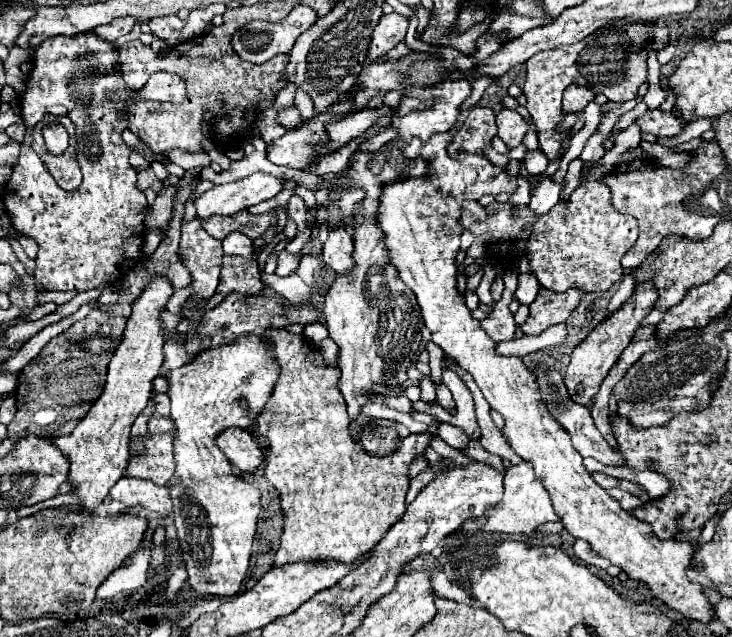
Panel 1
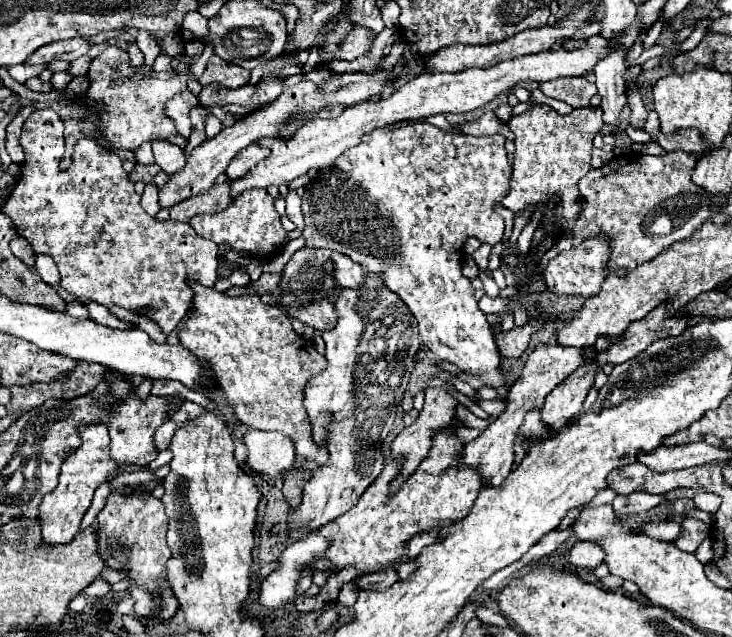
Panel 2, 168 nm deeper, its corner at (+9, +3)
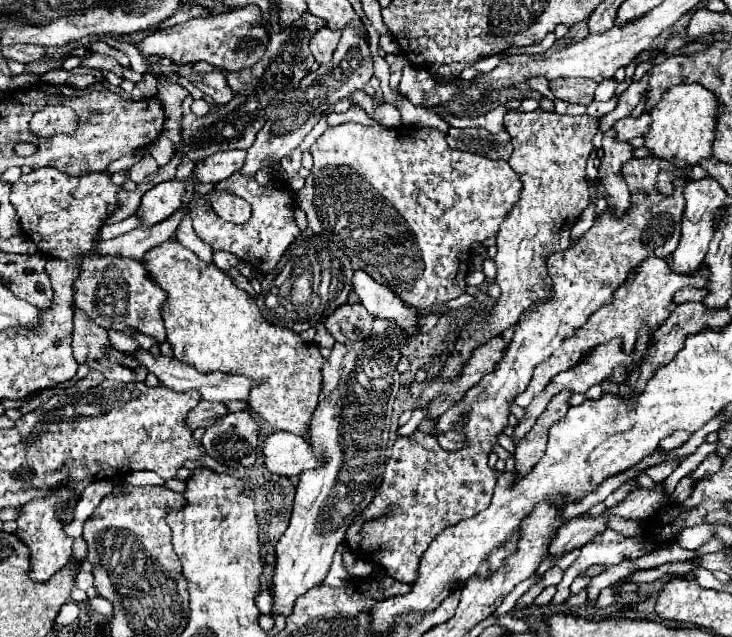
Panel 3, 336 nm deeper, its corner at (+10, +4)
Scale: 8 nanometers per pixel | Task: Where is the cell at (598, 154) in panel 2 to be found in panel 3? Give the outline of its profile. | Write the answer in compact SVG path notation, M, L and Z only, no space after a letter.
M592 197L592 201L590 201L590 207L582 213L582 217L574 223L574 229L572 229L572 237L570 237L570 241L572 241L572 245L590 229L594 225L594 197Z

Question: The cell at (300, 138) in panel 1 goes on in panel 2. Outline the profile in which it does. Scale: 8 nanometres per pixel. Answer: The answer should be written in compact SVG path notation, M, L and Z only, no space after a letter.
M251 144L251 146L247 146L247 148L243 148L243 150L237 152L237 156L227 166L225 174L229 178L241 178L249 170L253 170L259 162L263 162L267 156L269 156L269 148Z

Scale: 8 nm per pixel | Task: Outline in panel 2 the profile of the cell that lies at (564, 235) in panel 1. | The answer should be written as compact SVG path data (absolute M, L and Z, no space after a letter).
M607 234L587 236L581 242L581 246L559 252L555 258L549 260L549 264L543 270L543 280L547 290L553 294L571 294L571 296L583 296L583 298L599 294L603 278L607 278L609 274L609 268L607 268L609 256L611 256L611 240L607 238Z

